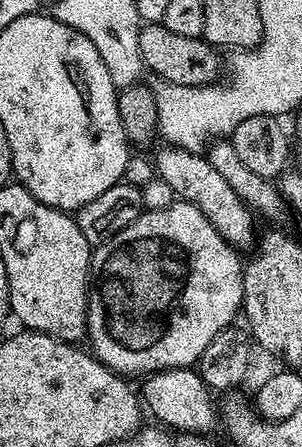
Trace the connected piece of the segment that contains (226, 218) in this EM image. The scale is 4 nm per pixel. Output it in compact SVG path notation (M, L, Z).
M164 144L161 147L156 158L154 157L155 173L162 180L166 180L170 188L174 188L177 199L198 207L202 214L214 224L214 228L218 228L222 237L236 247L237 251L251 251L258 238L257 219L253 211L249 210L247 204L234 192L234 188L230 188L230 184L226 184L226 179L215 170L214 164L210 164L208 157L177 146Z

